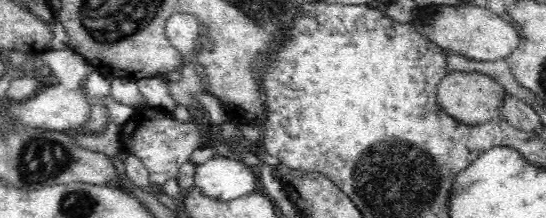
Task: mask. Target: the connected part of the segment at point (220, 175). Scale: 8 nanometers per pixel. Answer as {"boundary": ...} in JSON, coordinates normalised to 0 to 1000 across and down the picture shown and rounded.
{"boundary":[[[396,711],[357,771],[357,853],[368,872],[370,890],[375,890],[381,908],[390,908],[392,917],[429,917],[429,908],[462,890],[462,872],[469,862],[471,789],[467,794],[467,784],[462,780],[462,761],[467,752],[469,748],[458,729],[456,748],[452,743],[451,757],[440,739]]]}

